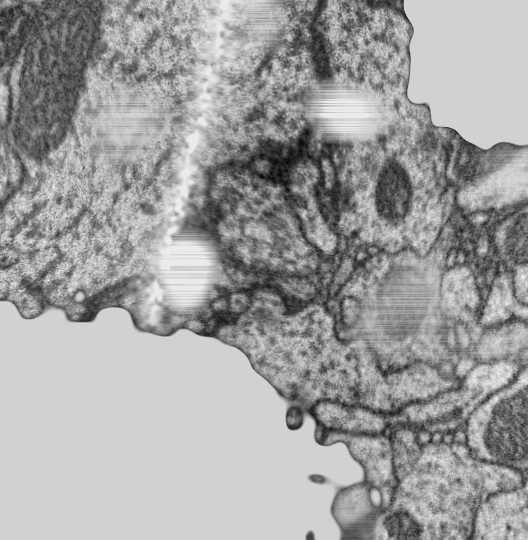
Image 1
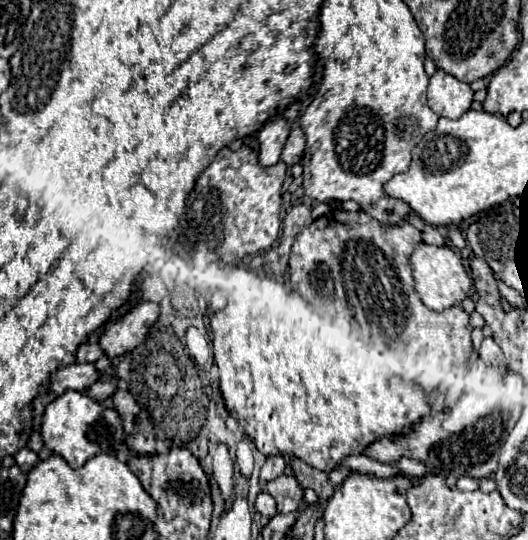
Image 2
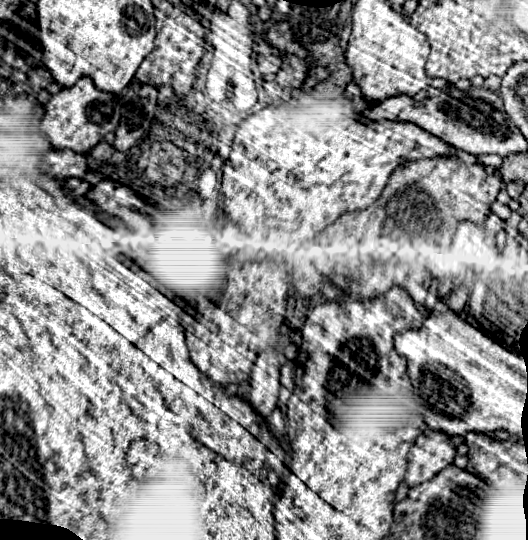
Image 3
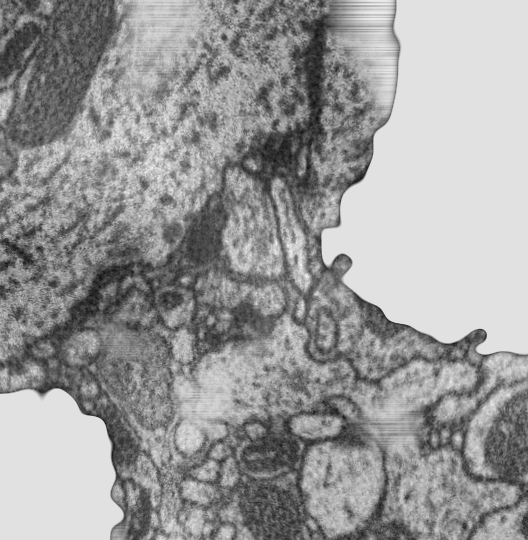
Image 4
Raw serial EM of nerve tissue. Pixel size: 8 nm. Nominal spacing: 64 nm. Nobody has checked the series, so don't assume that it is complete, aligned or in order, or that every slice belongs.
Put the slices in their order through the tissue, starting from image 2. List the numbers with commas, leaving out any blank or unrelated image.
2, 3, 1, 4

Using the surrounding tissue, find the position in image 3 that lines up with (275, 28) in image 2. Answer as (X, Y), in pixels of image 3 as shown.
(251, 526)

